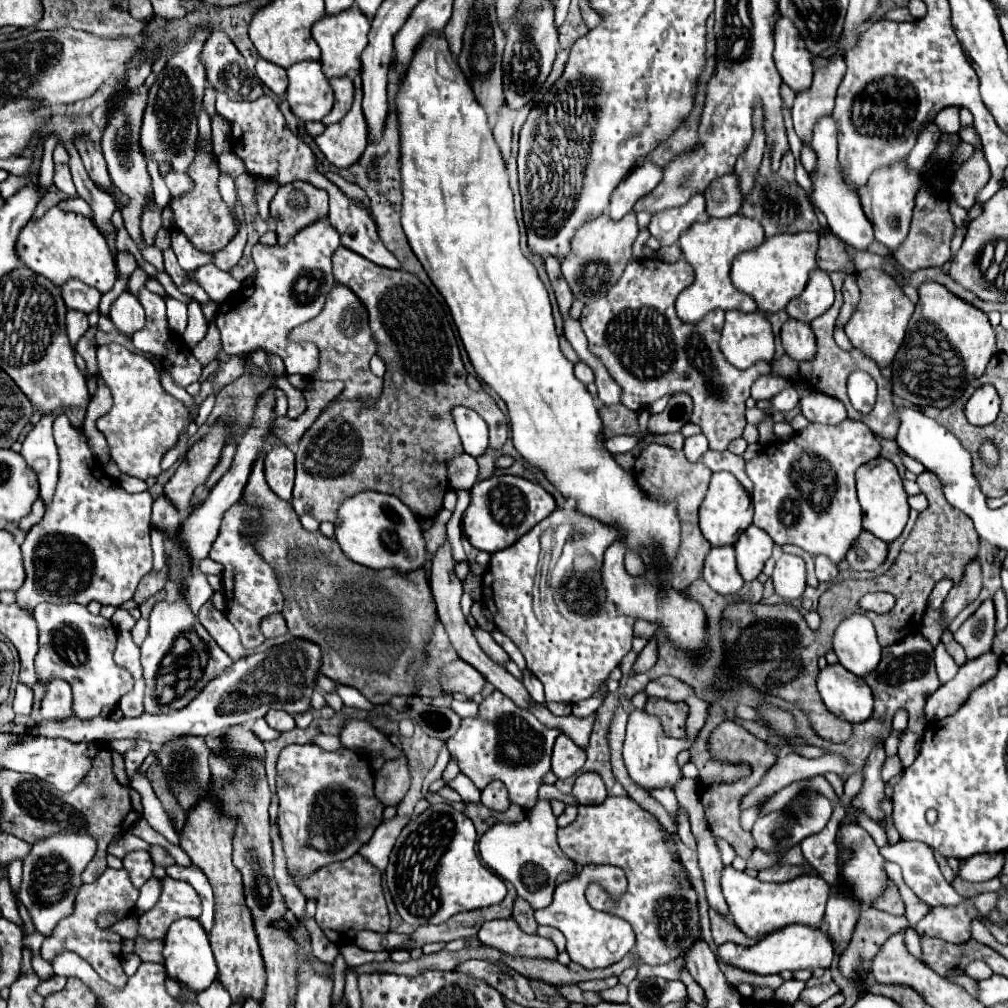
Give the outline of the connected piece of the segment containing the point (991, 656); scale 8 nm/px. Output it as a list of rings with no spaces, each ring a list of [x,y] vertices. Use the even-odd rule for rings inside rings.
[[[986,652],[960,666],[958,674],[950,682],[942,684],[934,694],[927,697],[926,718],[932,722],[954,714],[972,690],[976,690],[996,674],[998,660],[1000,658],[994,652]]]

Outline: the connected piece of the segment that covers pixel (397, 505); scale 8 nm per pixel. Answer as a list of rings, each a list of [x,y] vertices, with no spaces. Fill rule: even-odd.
[[[360,492],[348,498],[338,510],[338,520],[334,528],[342,552],[354,562],[364,564],[368,568],[374,570],[394,568],[406,574],[416,568],[422,568],[426,562],[428,554],[426,554],[420,522],[410,512],[410,508],[392,494]]]

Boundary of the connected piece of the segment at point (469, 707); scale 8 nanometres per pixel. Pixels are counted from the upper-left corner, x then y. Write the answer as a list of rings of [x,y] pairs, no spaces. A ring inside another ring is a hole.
[[[452,700],[450,708],[460,716],[460,718],[468,718],[468,716],[476,716],[478,712],[478,704],[474,700]]]

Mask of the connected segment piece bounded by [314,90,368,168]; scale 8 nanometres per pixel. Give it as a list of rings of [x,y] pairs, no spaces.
[[[362,90],[354,92],[354,104],[346,118],[328,126],[314,138],[326,160],[336,168],[348,168],[360,160],[368,144],[366,120],[362,114]]]

